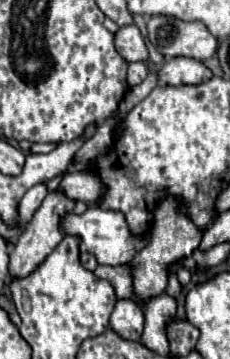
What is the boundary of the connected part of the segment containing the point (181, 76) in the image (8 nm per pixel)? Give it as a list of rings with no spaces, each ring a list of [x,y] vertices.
[[[174,57],[160,67],[158,77],[162,83],[178,87],[178,85],[202,85],[214,75],[202,61],[188,57]]]

